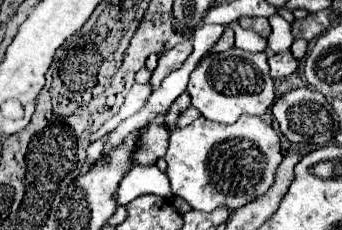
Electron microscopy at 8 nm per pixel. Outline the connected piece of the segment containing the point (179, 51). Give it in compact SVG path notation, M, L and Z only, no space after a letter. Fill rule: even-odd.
M181 40L173 50L165 52L159 58L159 66L151 76L151 88L159 88L165 76L169 76L173 70L179 70L183 66L183 60L187 60L187 56L191 54L191 44L193 44L191 40Z

